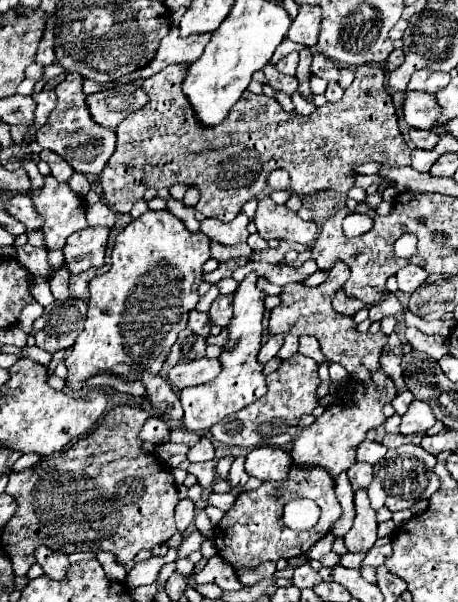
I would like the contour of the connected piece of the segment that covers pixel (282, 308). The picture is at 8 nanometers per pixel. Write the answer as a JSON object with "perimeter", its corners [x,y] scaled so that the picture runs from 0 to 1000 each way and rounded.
{"perimeter":[[[736,434],[723,444],[714,467],[701,470],[697,477],[670,477],[662,470],[618,473],[618,483],[609,490],[614,507],[600,510],[592,517],[592,527],[587,527],[587,560],[600,560],[600,556],[648,556],[648,560],[688,556],[714,600],[731,600],[731,603],[749,606],[779,636],[810,636],[810,623],[819,616],[832,616],[828,593],[832,593],[836,576],[845,573],[845,556],[836,550],[784,553],[779,537],[771,533],[766,523],[745,523],[727,513],[723,500],[727,500],[731,487],[753,473],[758,460],[762,460],[758,440],[749,434]]]}

